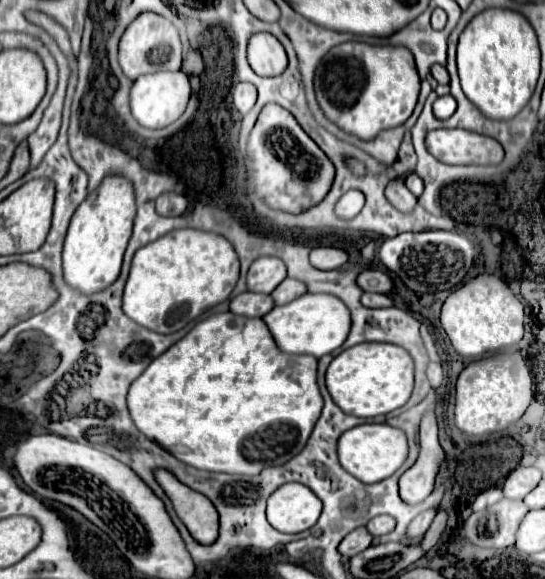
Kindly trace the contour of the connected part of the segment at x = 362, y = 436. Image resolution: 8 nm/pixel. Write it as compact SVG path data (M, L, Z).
M365 423L339 437L339 461L345 471L363 483L377 483L391 477L407 459L407 437L401 429L387 423Z

